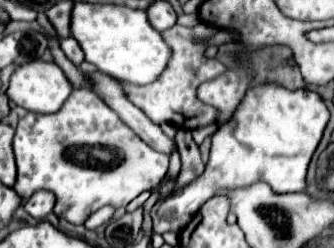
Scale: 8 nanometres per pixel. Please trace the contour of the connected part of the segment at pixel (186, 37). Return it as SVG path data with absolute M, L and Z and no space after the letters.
M176 24L174 28L162 32L162 38L172 48L172 56L170 56L170 64L166 64L166 70L162 72L162 76L158 76L158 80L154 80L152 84L146 84L146 86L126 84L124 80L118 80L122 84L122 88L126 88L126 96L130 96L130 102L134 106L142 108L142 112L146 112L146 116L150 120L154 120L154 124L161 125L167 122L174 124L178 129L193 130L216 122L218 114L212 112L210 106L204 106L196 98L196 90L202 82L212 80L226 70L226 66L220 64L218 60L204 58L206 46L198 44L196 36L206 38L208 34L210 34L210 26L206 26L206 24L198 24L194 28L184 28L184 26Z

